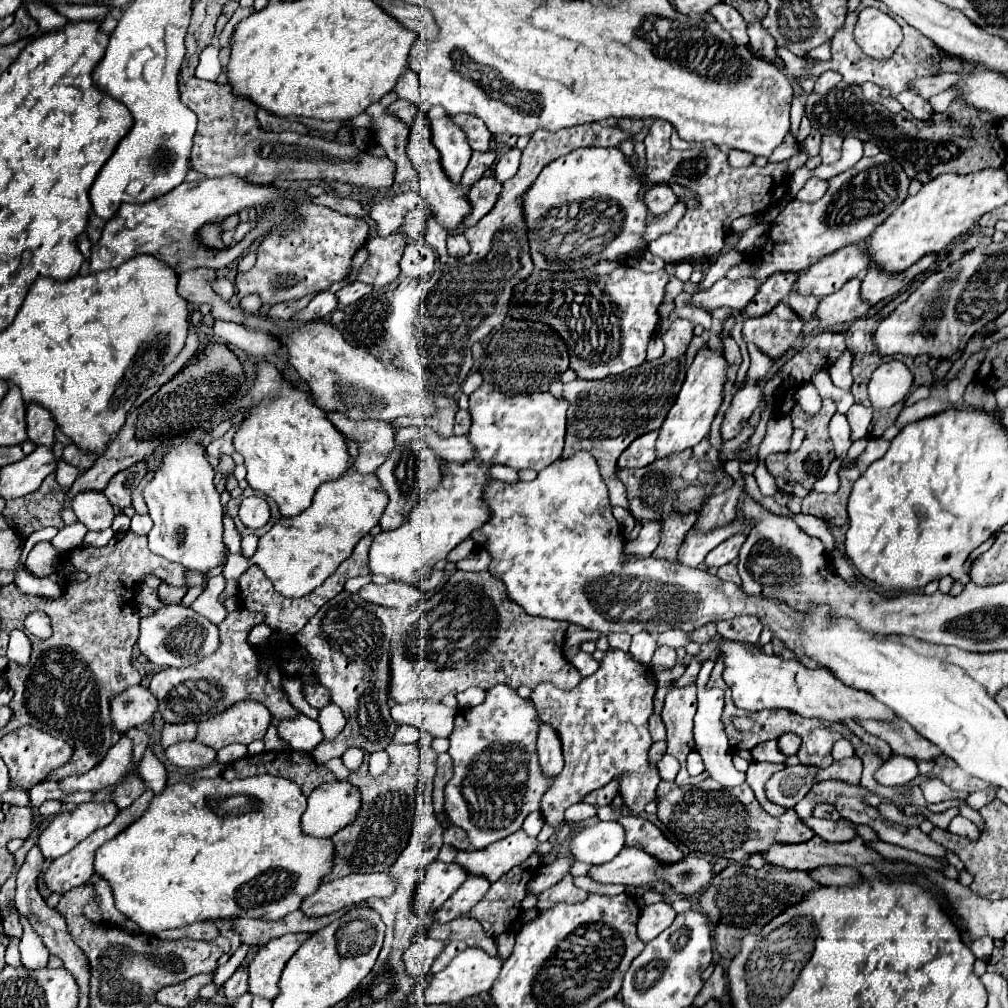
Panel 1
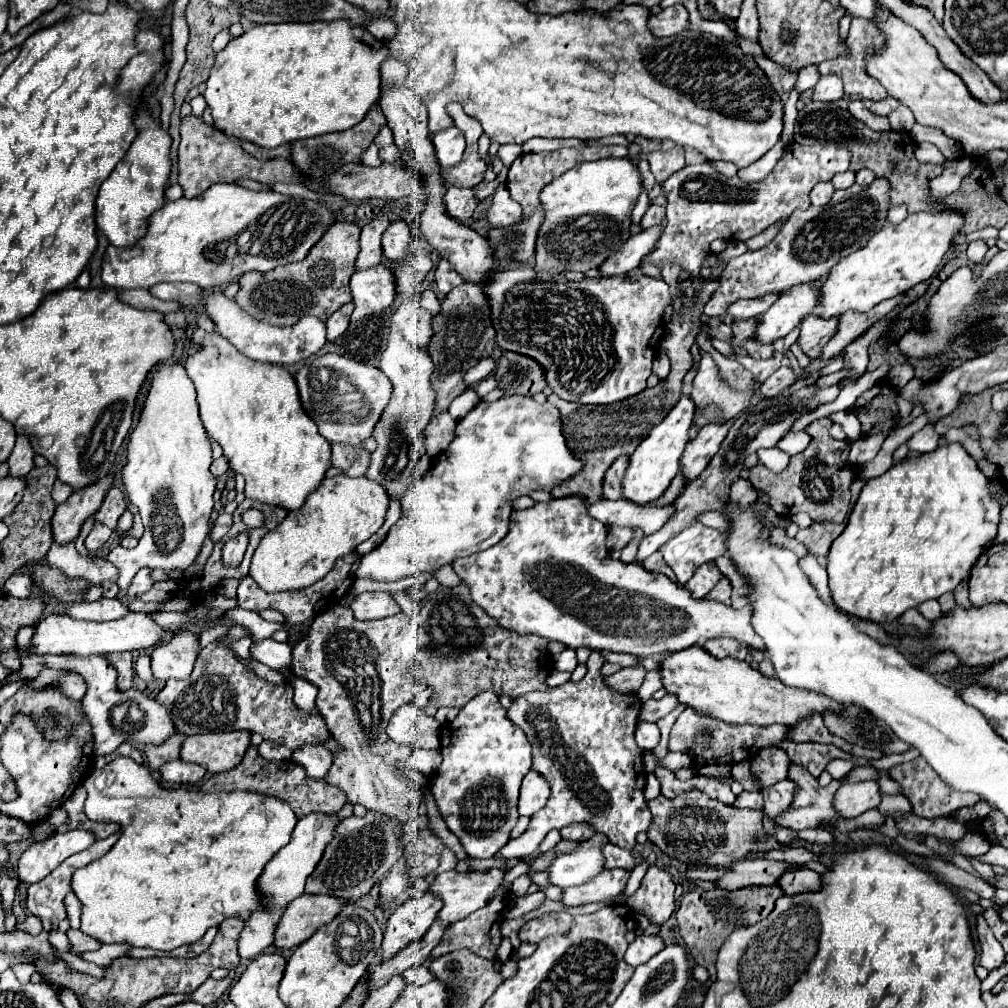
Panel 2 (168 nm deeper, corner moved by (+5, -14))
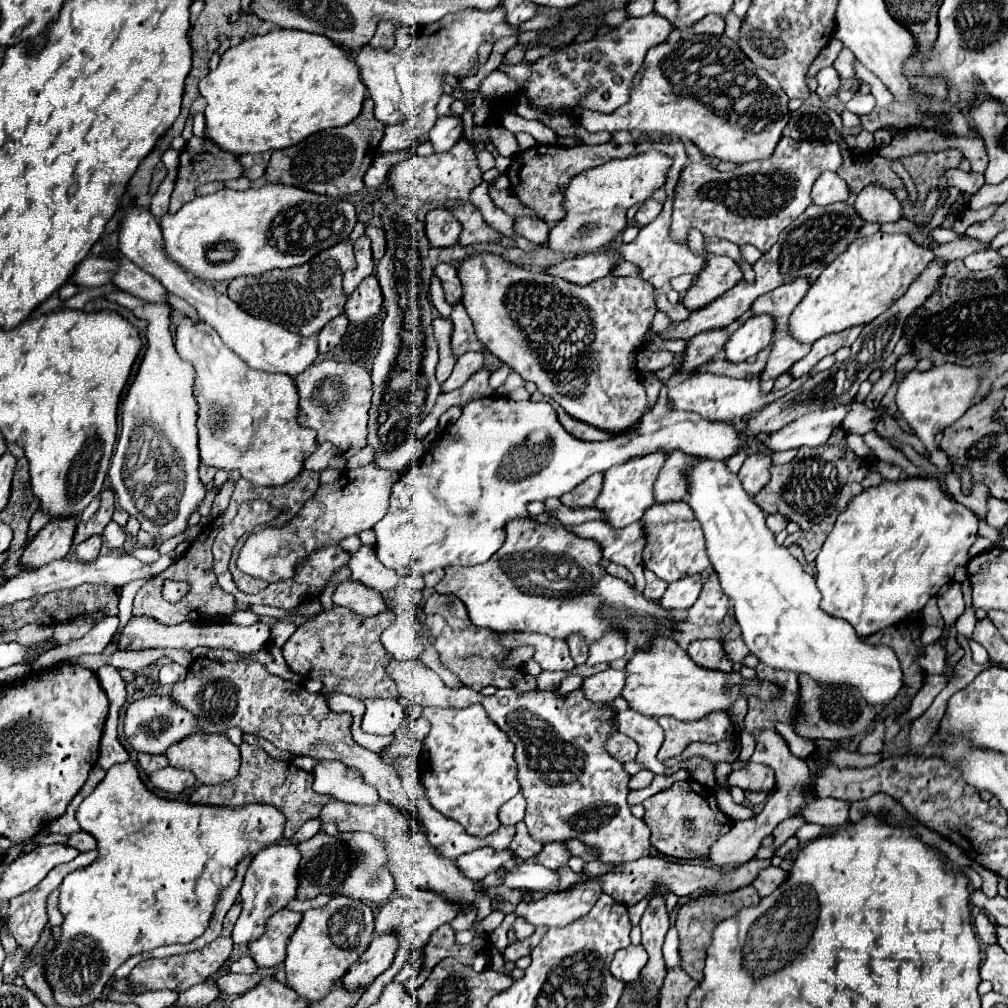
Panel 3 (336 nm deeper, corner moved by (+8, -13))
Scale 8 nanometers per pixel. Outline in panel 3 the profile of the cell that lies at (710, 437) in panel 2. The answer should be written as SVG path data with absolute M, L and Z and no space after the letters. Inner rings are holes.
M673 451L667 461L663 463L663 469L659 471L655 479L655 503L669 503L669 501L681 501L687 493L687 483L683 479L683 471L695 461L697 457L685 455L683 451Z

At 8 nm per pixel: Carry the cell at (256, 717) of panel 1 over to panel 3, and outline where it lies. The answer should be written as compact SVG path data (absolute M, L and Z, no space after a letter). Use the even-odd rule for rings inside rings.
M207 733L191 735L191 737L171 745L165 755L167 755L171 767L195 773L197 781L203 785L215 785L215 783L223 783L227 779L233 779L239 771L239 765L241 765L239 747L231 745L229 739L223 735L207 735Z

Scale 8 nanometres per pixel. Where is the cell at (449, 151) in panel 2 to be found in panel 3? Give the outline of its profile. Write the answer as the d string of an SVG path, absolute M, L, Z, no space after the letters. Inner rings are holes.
M443 115L437 119L435 127L429 131L429 141L433 143L435 151L449 151L463 135L463 125L459 115Z

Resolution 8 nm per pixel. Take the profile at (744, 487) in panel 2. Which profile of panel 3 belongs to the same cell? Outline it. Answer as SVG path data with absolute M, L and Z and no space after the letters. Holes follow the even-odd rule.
M751 453L743 467L739 469L739 479L743 483L743 489L753 497L761 491L761 487L765 487L767 479L769 479L769 471L771 471L771 455L769 453Z

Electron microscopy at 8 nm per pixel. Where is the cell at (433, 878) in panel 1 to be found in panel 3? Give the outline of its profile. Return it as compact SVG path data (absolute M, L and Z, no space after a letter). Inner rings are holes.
M375 935L367 951L351 965L351 971L339 981L343 989L367 989L377 975L387 971L395 959L397 937L395 935Z

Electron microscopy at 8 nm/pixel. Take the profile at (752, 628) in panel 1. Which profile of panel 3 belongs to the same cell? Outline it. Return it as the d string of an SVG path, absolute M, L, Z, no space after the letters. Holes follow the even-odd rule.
M719 639L693 641L687 647L687 653L691 655L691 659L695 663L699 663L699 667L713 669L713 671L723 671L723 673L733 671L733 663L727 659L727 655L723 651L723 643Z

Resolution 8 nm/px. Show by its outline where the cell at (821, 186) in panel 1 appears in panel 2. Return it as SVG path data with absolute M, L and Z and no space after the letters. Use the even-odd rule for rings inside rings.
M820 182L820 184L814 186L812 192L810 192L810 204L812 204L812 206L822 206L822 204L826 204L826 202L830 200L832 192L834 192L834 186L832 186L830 182Z

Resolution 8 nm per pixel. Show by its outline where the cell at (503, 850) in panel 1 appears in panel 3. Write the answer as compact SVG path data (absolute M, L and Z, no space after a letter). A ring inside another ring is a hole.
M415 891L415 893L405 895L405 897L395 897L395 899L387 901L381 907L381 911L375 917L375 935L395 933L397 941L399 941L399 949L423 947L423 945L427 945L431 933L437 927L441 927L443 923L449 923L449 921L453 921L457 917L455 911L459 911L459 907L455 903L449 903L447 899L443 899L437 893Z

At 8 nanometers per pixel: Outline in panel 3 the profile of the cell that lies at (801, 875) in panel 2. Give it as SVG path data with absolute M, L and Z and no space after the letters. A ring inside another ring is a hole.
M767 867L763 871L759 871L757 879L751 883L755 887L755 891L761 895L761 897L767 897L771 895L783 881L785 881L787 873L779 867Z

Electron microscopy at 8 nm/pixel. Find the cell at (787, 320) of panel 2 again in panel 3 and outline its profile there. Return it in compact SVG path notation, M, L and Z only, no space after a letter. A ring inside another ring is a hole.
M753 315L725 343L725 359L731 363L747 361L771 343L775 321L769 315Z

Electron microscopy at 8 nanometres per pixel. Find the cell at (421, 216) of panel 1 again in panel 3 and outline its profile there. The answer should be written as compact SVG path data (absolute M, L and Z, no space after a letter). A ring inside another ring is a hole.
M369 225L365 235L371 239L371 251L373 251L373 261L381 259L383 253L385 253L385 235L383 235L383 229L379 227L373 227Z

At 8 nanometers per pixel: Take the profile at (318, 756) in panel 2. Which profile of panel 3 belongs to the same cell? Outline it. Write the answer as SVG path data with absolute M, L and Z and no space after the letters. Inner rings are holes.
M319 761L319 765L313 769L313 775L313 789L317 793L331 795L337 801L353 805L375 805L379 801L375 787L367 785L359 771L341 761Z

